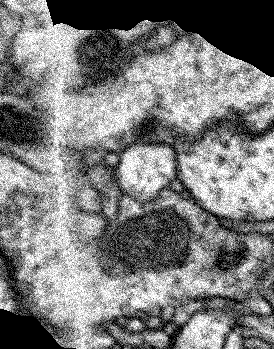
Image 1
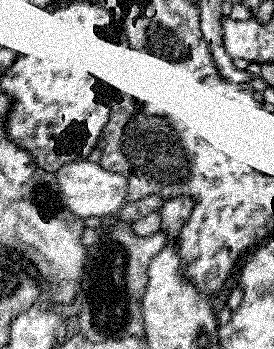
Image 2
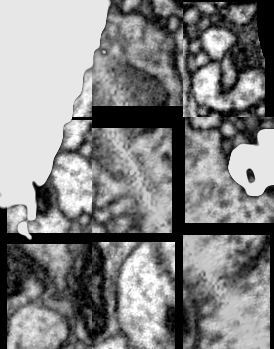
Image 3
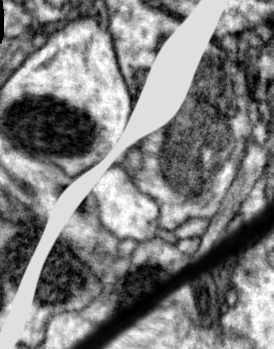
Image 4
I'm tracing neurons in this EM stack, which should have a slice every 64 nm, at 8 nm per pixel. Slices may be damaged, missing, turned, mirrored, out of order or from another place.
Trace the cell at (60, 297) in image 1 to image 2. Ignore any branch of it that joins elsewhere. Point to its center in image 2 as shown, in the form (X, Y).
(155, 131)

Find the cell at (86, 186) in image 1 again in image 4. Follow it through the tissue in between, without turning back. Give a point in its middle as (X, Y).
(189, 246)

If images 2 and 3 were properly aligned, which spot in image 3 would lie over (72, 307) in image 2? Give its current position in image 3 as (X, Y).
(67, 315)

